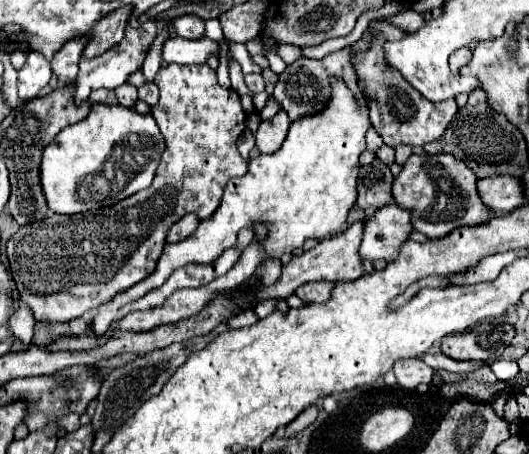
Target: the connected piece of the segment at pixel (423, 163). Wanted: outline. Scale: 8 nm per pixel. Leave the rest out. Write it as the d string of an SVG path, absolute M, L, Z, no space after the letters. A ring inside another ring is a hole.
M413 154L393 180L393 200L397 206L411 210L411 226L415 230L423 232L427 238L441 238L455 230L455 226L475 226L491 218L489 208L479 202L475 182L477 176L465 162L451 154Z

